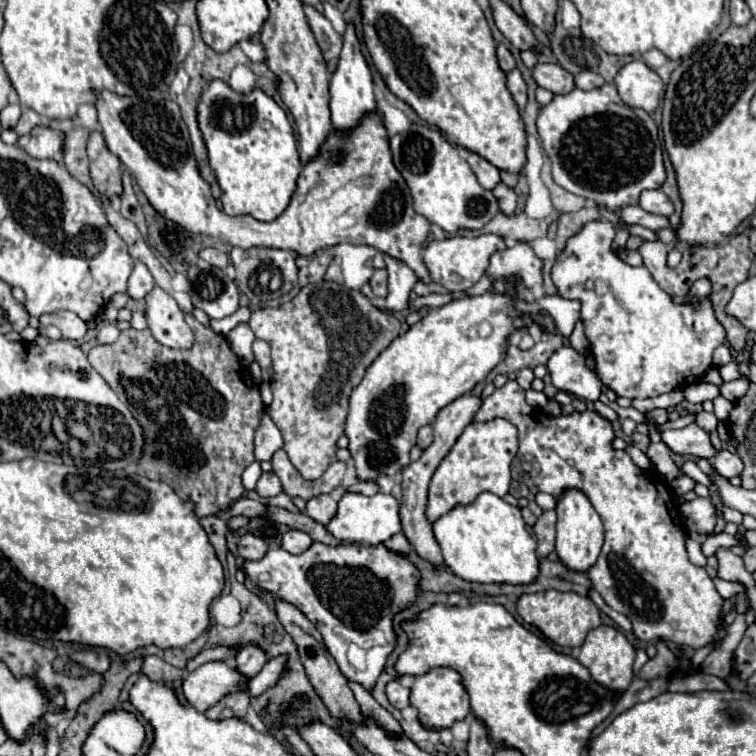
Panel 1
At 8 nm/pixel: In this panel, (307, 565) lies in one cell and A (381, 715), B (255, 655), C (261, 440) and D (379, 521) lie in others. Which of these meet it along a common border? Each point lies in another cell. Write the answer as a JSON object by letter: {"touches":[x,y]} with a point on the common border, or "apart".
{"A":{"touches":[360,684]},"B":"apart","C":"apart","D":{"touches":[364,544]}}

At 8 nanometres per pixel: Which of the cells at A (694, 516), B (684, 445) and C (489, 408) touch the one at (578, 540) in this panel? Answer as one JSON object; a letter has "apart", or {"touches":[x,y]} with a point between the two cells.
{"A":"apart","B":"apart","C":{"touches":[596,513]}}

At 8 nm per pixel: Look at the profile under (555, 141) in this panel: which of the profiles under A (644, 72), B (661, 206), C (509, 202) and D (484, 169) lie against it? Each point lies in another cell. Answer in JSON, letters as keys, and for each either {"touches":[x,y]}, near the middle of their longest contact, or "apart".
{"A":{"touches":[630,106]},"B":{"touches":[645,189]},"C":"apart","D":"apart"}

